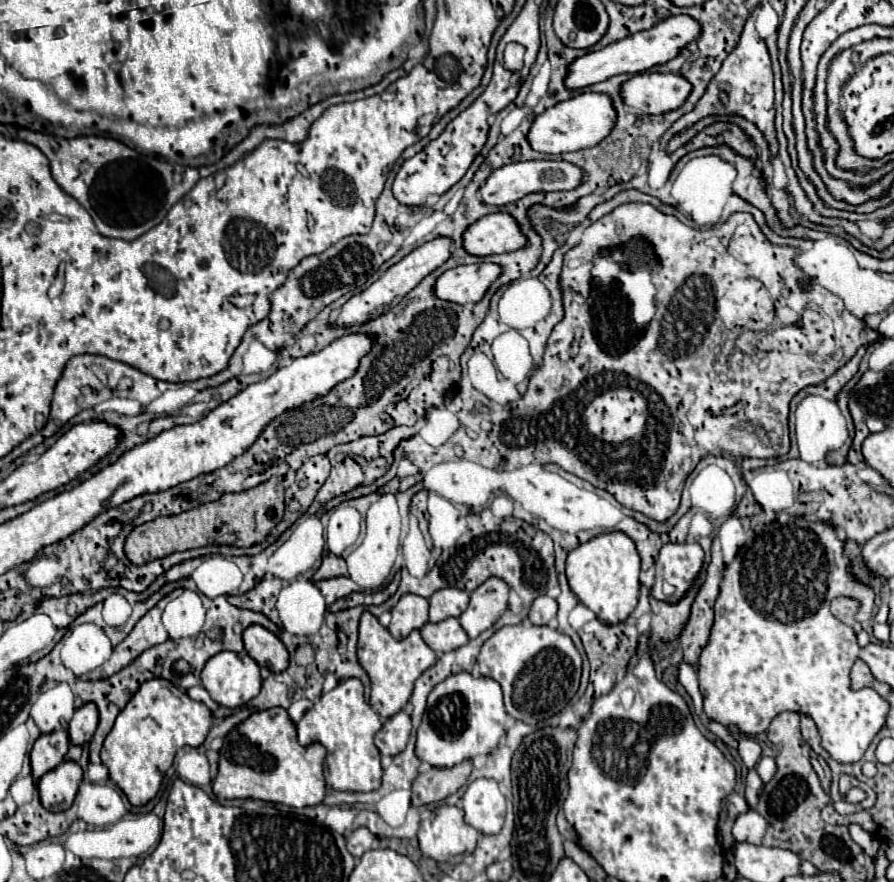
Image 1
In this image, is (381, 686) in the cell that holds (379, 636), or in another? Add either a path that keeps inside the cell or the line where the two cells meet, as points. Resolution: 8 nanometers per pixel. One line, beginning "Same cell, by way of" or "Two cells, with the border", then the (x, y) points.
Same cell, by way of (380, 660)

